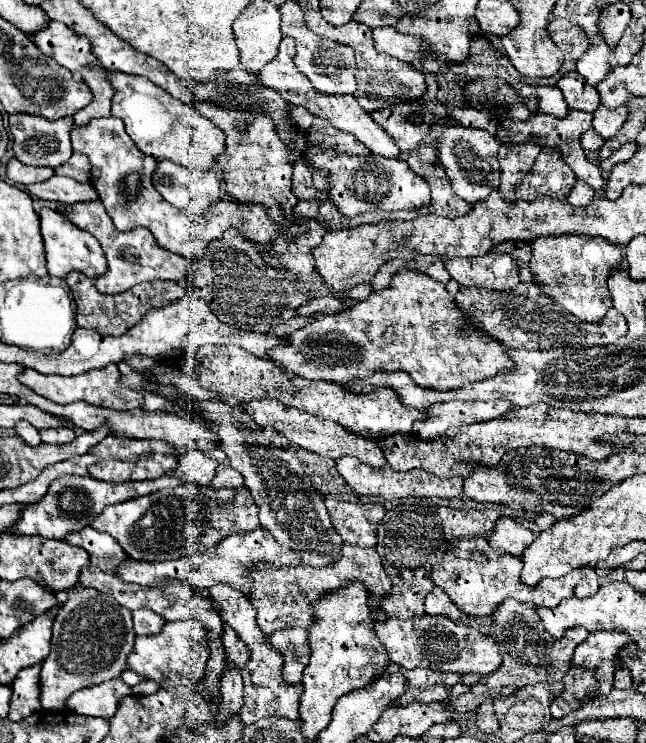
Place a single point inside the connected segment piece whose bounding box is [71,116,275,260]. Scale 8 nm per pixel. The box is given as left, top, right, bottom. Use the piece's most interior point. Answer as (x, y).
(122, 175)

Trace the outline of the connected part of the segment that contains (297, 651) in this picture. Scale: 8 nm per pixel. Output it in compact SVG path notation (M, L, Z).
M287 628L269 634L267 642L283 656L283 680L297 684L311 658L311 652L307 652L307 632L303 628Z

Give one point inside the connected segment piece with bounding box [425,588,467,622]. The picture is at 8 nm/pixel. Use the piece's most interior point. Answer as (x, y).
(436, 602)

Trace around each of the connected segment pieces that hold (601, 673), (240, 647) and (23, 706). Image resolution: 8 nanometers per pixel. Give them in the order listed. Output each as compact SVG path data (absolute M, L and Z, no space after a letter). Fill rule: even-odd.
M603 660L597 668L595 668L595 682L597 682L597 692L607 696L615 686L615 662L613 660Z
M229 626L223 628L223 648L227 656L227 664L235 664L237 668L243 668L249 660L249 648L239 640L237 632Z
M41 666L23 668L13 682L13 696L9 702L9 718L13 722L23 720L25 716L39 710L39 672Z

